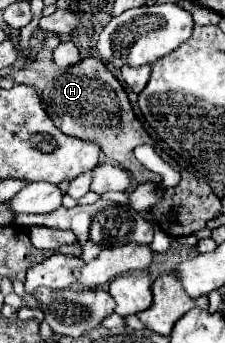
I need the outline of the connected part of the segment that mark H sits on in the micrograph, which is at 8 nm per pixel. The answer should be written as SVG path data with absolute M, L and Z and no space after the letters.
M50 34L46 38L46 44L40 50L38 58L32 58L28 70L20 72L20 84L32 84L38 90L44 110L64 134L98 142L102 152L122 168L130 170L134 180L140 184L148 180L160 180L134 158L134 148L142 144L152 144L152 138L144 130L142 122L134 116L122 84L98 58L84 58L80 64L66 70L58 68L52 60L52 52L58 42L60 40L56 34Z

